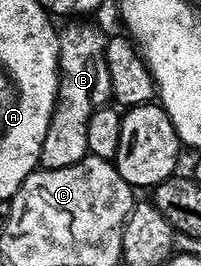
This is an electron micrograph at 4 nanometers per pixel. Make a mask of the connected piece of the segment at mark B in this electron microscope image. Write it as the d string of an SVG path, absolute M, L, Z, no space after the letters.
M67 21L64 27L58 28L59 92L55 98L49 129L45 129L45 141L41 141L39 167L44 171L77 165L77 161L87 156L85 129L89 125L89 117L93 117L98 107L108 106L111 99L109 65L105 61L108 36L103 35L101 28L83 22L87 21Z

